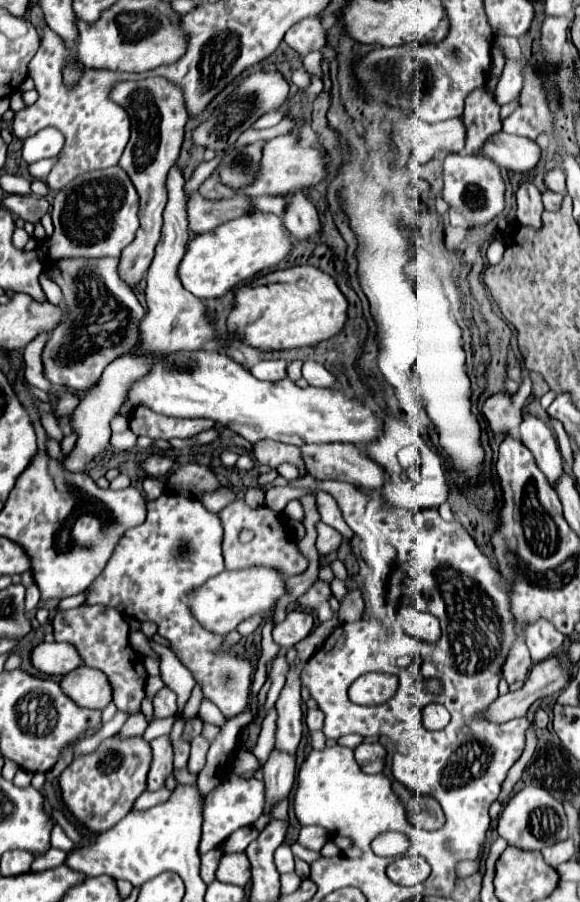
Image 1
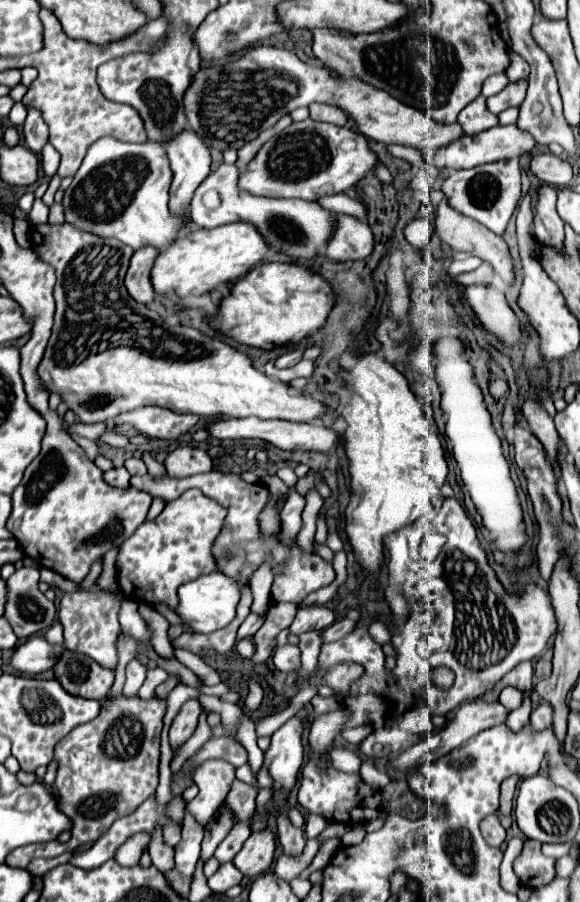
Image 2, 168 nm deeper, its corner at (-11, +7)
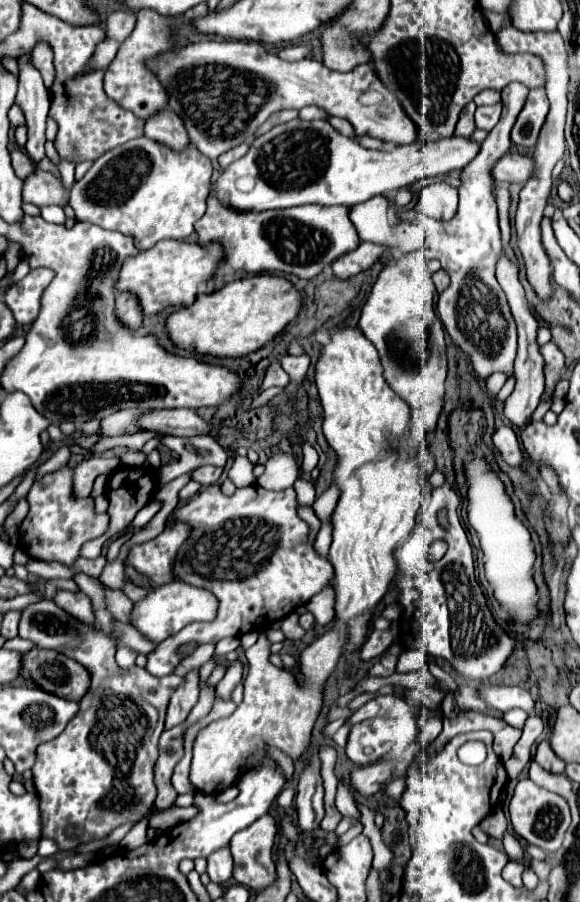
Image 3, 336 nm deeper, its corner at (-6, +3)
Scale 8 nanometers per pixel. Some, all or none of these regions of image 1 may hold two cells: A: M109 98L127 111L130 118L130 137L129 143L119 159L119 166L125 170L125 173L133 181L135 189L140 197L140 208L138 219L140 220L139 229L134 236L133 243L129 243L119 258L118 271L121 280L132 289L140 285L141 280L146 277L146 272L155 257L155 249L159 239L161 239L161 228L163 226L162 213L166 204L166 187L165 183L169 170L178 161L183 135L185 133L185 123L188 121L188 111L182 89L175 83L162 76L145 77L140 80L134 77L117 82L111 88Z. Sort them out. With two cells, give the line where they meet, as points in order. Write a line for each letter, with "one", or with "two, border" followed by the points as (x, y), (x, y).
A: one

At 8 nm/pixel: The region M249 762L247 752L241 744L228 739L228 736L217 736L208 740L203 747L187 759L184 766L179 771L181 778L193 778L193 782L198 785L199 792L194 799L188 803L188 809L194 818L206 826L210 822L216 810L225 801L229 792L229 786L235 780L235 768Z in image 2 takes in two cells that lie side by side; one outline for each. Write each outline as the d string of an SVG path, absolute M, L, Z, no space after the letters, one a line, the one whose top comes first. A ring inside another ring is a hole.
M217 736L208 740L203 747L187 759L179 771L181 778L193 778L200 765L208 760L222 760L238 768L249 762L247 752L241 744L228 739L228 736Z
M208 760L194 773L193 782L198 785L199 792L187 807L202 826L210 822L225 801L234 780L234 765L222 760Z

